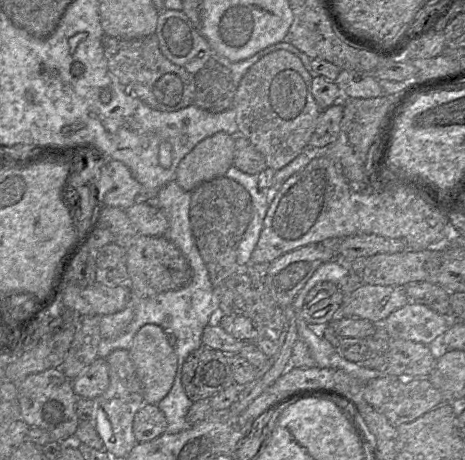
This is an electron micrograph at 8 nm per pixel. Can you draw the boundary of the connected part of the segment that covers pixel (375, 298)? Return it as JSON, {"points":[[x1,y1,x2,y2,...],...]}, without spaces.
{"points":[[361,284,349,295,344,295,338,316,381,324,393,311,410,302,403,287]]}

